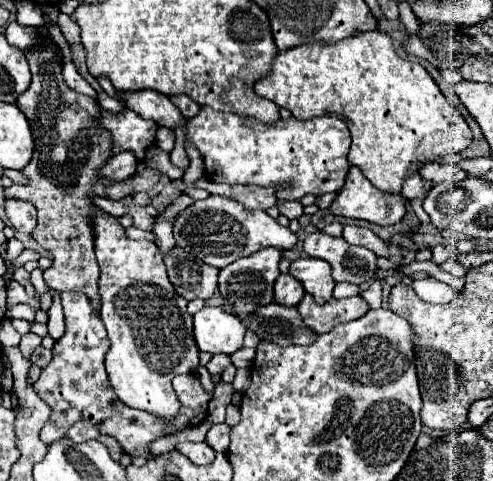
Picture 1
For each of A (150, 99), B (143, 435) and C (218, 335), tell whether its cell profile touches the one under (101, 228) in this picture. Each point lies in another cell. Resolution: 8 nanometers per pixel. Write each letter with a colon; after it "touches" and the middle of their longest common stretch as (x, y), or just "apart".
A: apart
B: touches (114, 391)
C: touches (193, 335)

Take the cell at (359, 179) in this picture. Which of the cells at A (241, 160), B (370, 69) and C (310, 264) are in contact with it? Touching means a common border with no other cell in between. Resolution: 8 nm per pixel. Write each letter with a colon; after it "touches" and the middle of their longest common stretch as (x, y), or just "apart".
A: touches (345, 178)
B: touches (372, 182)
C: apart

